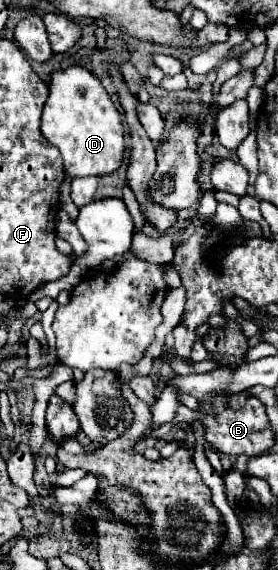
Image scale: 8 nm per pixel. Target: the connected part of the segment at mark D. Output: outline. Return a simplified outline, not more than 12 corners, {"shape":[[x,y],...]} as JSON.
{"shape":[[56,70],[42,136],[68,176],[122,166],[124,126],[102,82]]}

